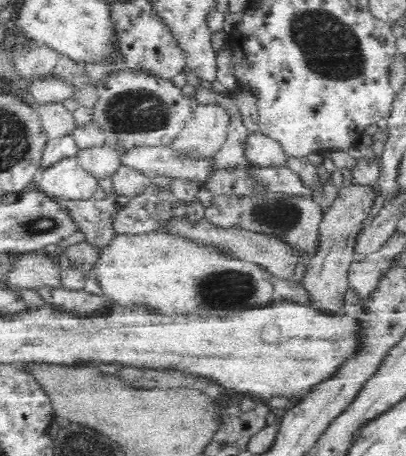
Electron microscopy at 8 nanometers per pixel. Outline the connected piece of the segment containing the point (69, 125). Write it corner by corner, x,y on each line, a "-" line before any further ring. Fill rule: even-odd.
62,103
34,105
39,112
43,131
49,139
64,138
70,136
78,126
74,116

